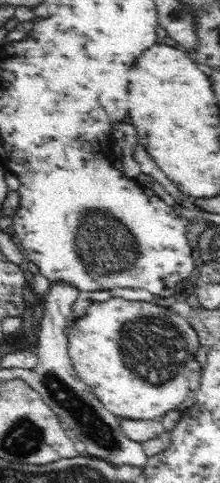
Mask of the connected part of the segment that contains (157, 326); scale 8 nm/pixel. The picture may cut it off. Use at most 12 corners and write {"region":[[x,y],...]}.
{"region":[[92,302],[68,328],[77,378],[117,417],[184,398],[195,329],[170,307]]}

